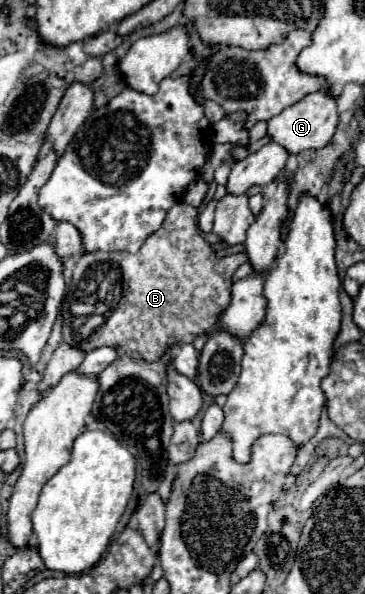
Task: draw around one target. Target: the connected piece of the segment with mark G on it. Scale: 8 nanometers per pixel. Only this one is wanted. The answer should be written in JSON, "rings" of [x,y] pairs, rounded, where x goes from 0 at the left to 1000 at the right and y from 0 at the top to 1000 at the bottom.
{"rings":[[[871,152],[860,158],[833,162],[822,172],[789,178],[778,189],[734,202],[734,226],[767,246],[778,246],[795,259],[816,259],[833,249],[888,249],[926,215],[926,185],[921,168],[899,162],[899,155]]]}

